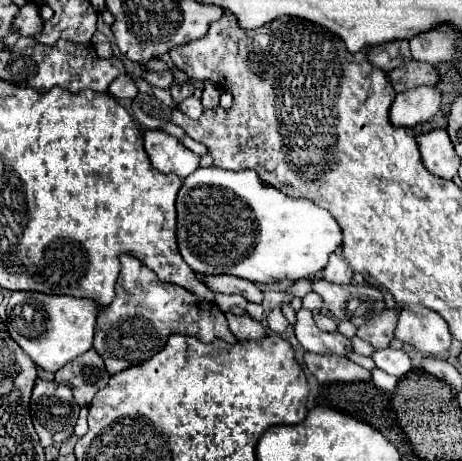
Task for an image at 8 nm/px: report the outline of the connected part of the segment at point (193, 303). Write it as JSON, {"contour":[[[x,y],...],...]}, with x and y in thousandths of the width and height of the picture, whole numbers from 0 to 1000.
{"contour":[[[284,551],[262,555],[262,590],[249,629],[249,651],[210,685],[201,733],[201,755],[223,777],[236,811],[253,811],[323,781],[344,759],[353,759],[361,733],[379,720],[431,733],[435,742],[461,742],[474,733],[500,746],[513,738],[470,659],[435,655],[400,625],[366,612],[340,607],[331,620],[305,625],[305,568]]]}

